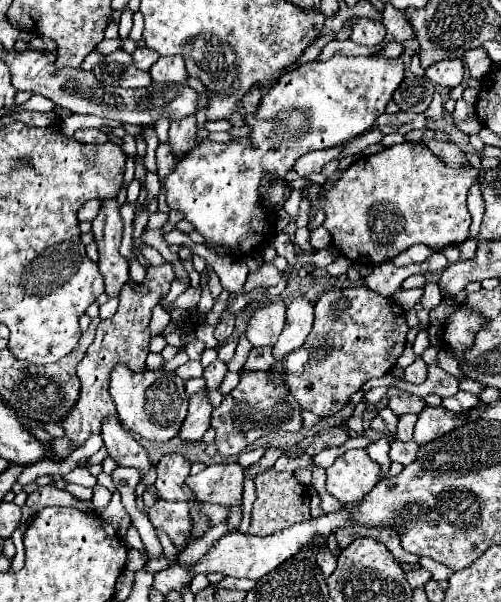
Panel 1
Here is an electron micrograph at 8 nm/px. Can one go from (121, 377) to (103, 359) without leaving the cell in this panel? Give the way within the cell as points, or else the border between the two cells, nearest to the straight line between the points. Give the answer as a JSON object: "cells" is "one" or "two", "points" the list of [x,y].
{"cells":"two","points":[[117,416],[113,398],[109,393],[110,376],[113,369],[120,364],[128,366],[134,372],[139,372],[146,368]]}

